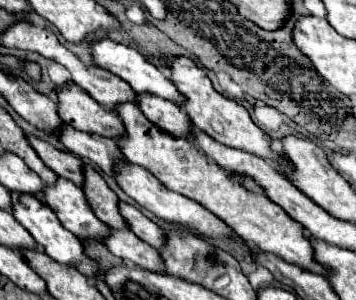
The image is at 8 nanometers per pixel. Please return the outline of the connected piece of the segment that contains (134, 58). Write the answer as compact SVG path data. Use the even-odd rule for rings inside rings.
M95 39L95 41L91 41L91 45L93 45L93 61L95 61L95 65L99 65L99 67L103 67L103 69L115 73L115 75L119 75L119 77L121 77L123 81L127 81L137 93L151 93L151 95L155 95L155 97L173 101L173 103L179 105L179 107L183 105L183 101L187 101L185 95L181 95L181 93L177 91L175 83L173 83L171 79L167 79L165 75L161 75L161 71L159 71L153 63L145 61L143 55L137 53L137 49L125 47L125 45L121 45L121 43L111 41L111 39Z

